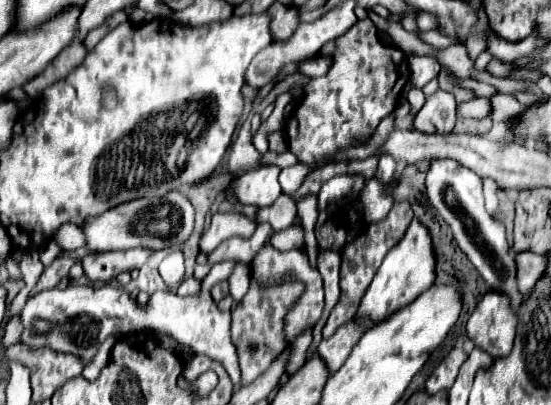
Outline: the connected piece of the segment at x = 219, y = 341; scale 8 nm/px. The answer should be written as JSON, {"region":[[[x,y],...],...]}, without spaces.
{"region":[[[231,260],[217,262],[217,266],[213,266],[201,282],[201,290],[193,296],[181,298],[171,292],[155,292],[145,306],[131,298],[123,288],[115,288],[111,284],[71,284],[67,290],[37,292],[27,300],[25,308],[21,310],[21,342],[29,344],[31,348],[41,348],[49,344],[55,350],[77,350],[77,356],[83,358],[83,364],[89,364],[103,340],[115,332],[115,326],[121,326],[123,334],[169,334],[179,342],[179,346],[189,346],[195,354],[205,354],[211,360],[221,362],[221,366],[231,376],[233,386],[239,388],[239,362],[229,336],[231,314],[221,312],[211,298],[211,286],[227,280],[233,264],[235,262]]]}

